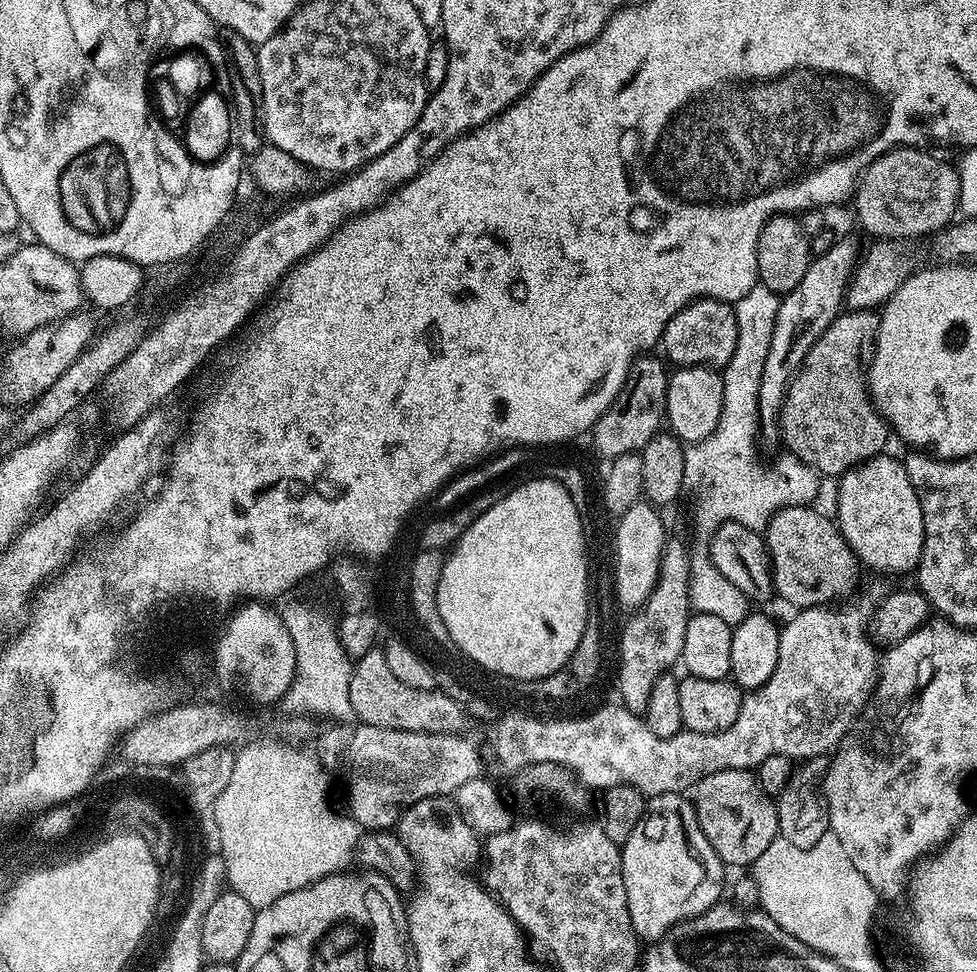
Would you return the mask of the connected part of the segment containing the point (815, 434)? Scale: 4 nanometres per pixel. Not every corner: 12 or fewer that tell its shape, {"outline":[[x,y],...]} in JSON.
{"outline":[[844,310],[780,411],[780,440],[821,477],[881,455],[890,425],[868,366],[879,315]]}

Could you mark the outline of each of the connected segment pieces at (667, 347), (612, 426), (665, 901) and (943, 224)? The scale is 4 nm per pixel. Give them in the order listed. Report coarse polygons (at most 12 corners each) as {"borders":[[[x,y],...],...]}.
{"borders":[[[693,300],[670,318],[673,365],[723,369],[737,346],[736,309]],[[633,360],[607,411],[616,453],[644,449],[665,423],[670,372]],[[687,795],[620,849],[641,942],[721,903],[726,865]],[[895,148],[860,175],[856,216],[908,242],[953,223],[960,174]]]}

